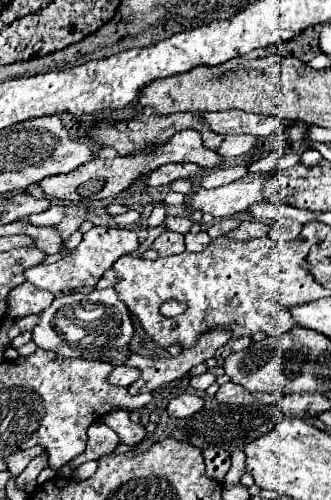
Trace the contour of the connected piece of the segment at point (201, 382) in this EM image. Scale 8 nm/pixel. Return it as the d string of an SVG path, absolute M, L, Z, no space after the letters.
M206 372L206 374L202 374L202 376L194 376L194 378L190 378L190 386L196 388L196 390L206 390L206 388L212 384L212 382L210 382L210 376L214 378L212 382L216 382L216 376L210 374L210 372Z

